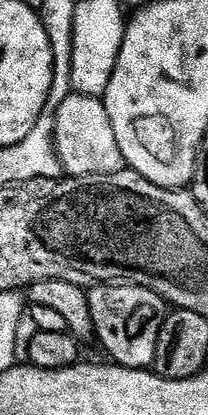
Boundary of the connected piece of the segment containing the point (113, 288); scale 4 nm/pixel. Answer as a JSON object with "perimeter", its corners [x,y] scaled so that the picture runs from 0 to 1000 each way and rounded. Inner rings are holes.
{"perimeter":[[[514,680],[438,692],[423,704],[423,749],[442,800],[471,807],[490,839],[514,848],[524,865],[553,877],[615,887],[716,889],[750,863],[750,834],[769,814],[779,778],[808,759],[808,735],[760,706],[726,694],[688,694],[678,684],[639,680]]]}

